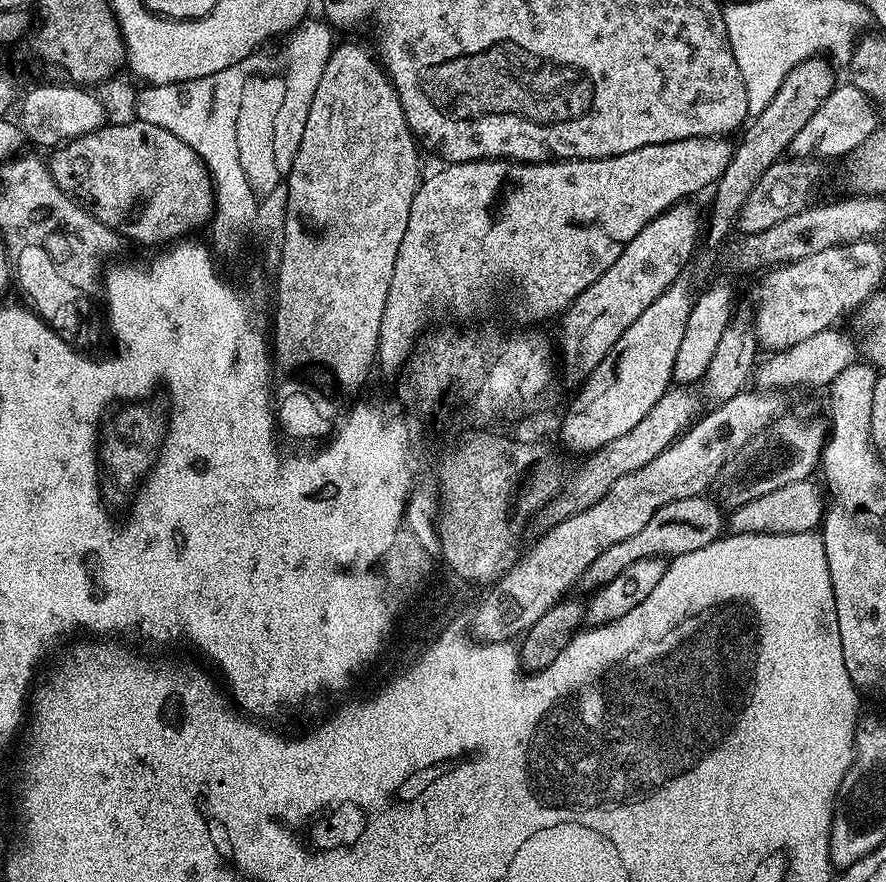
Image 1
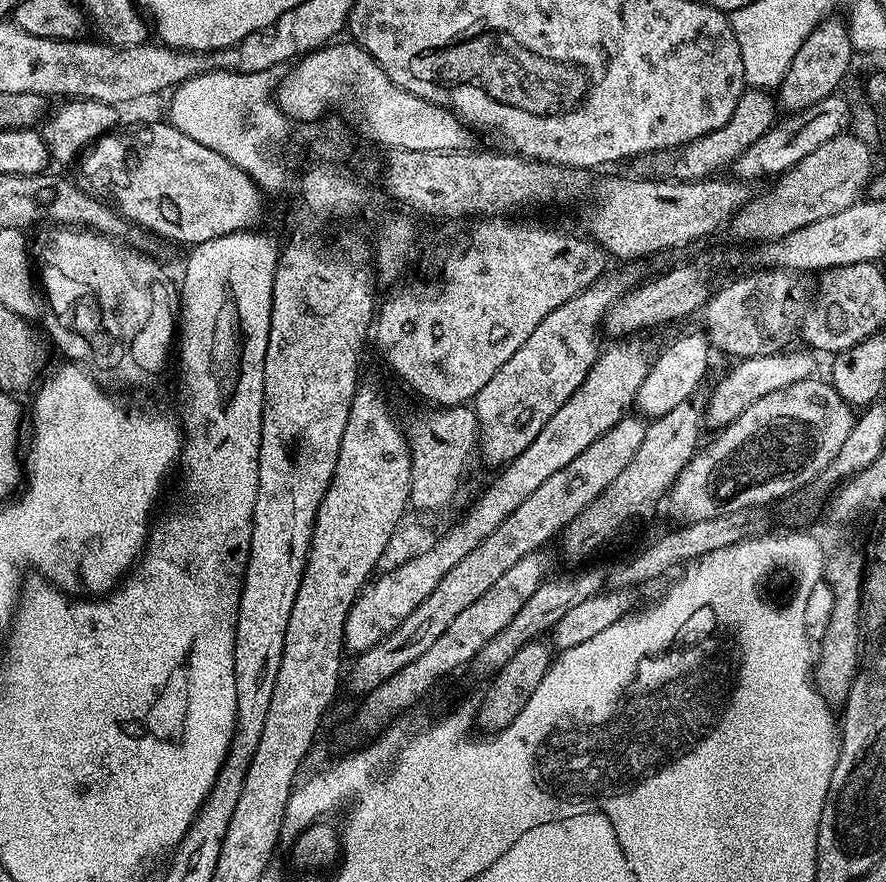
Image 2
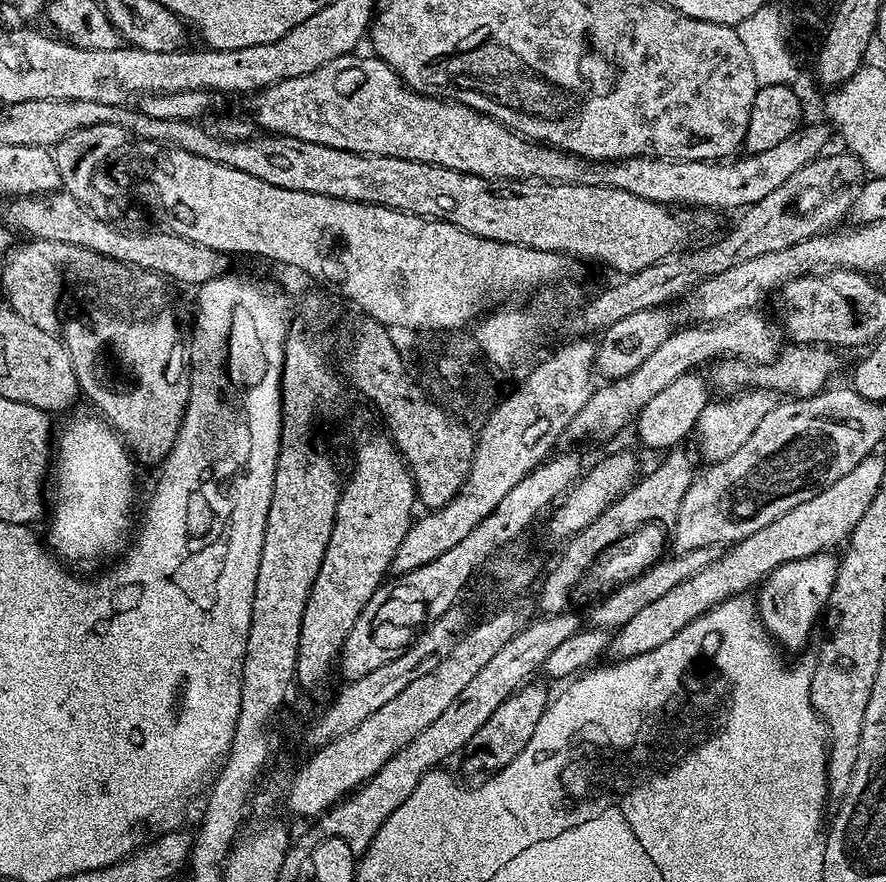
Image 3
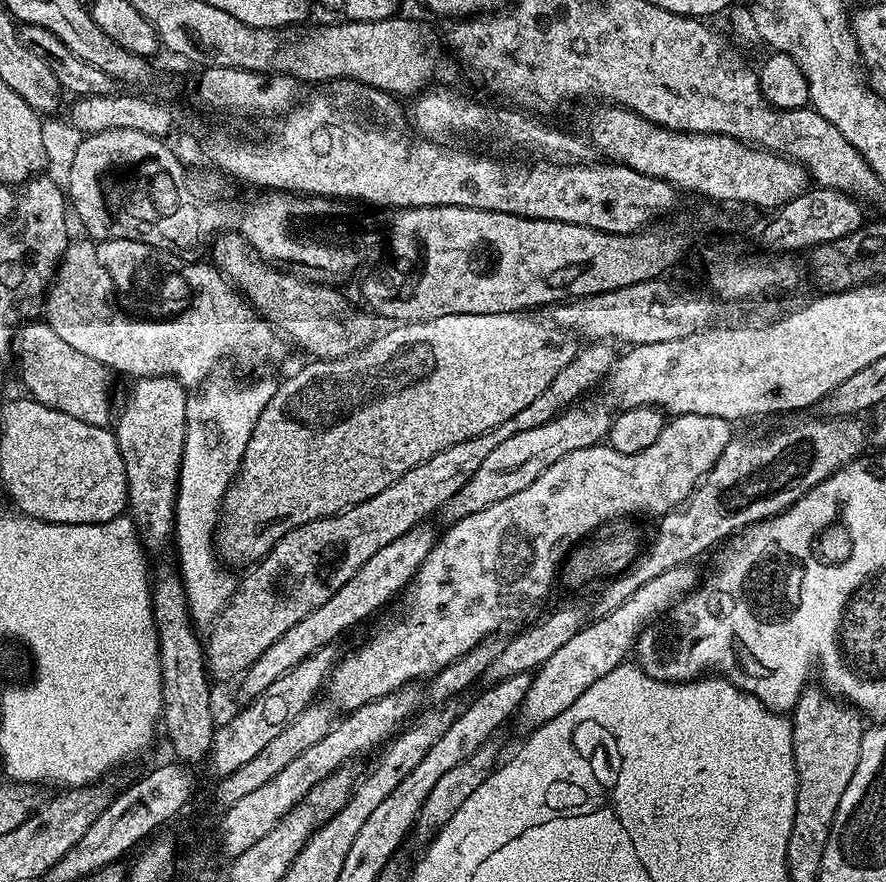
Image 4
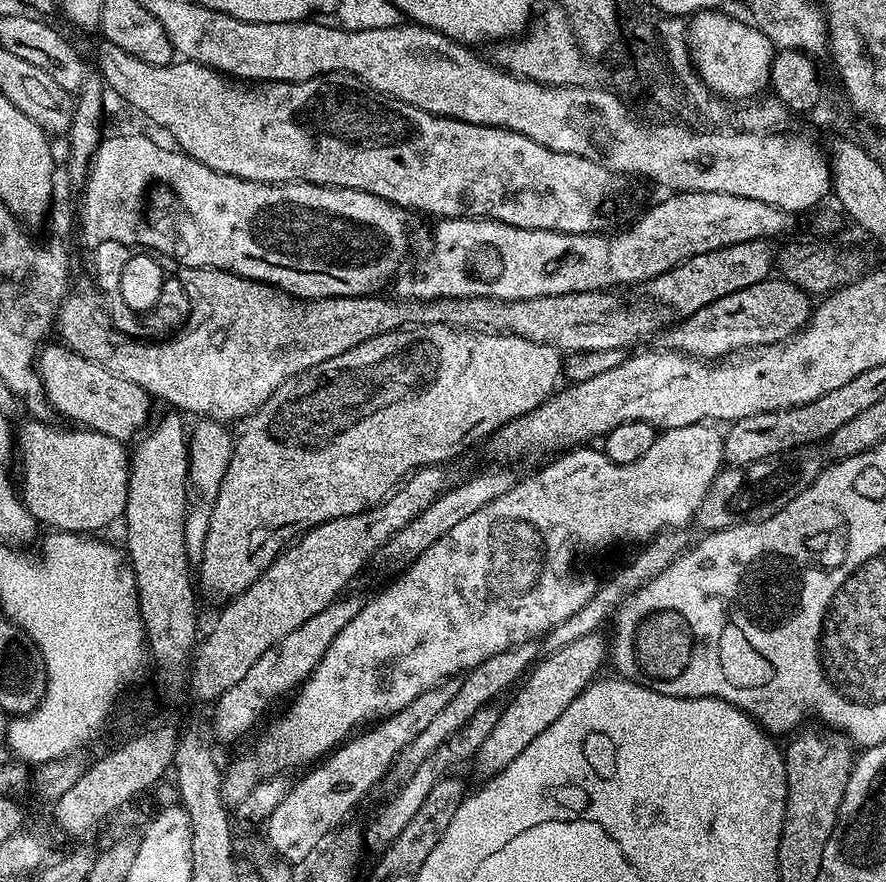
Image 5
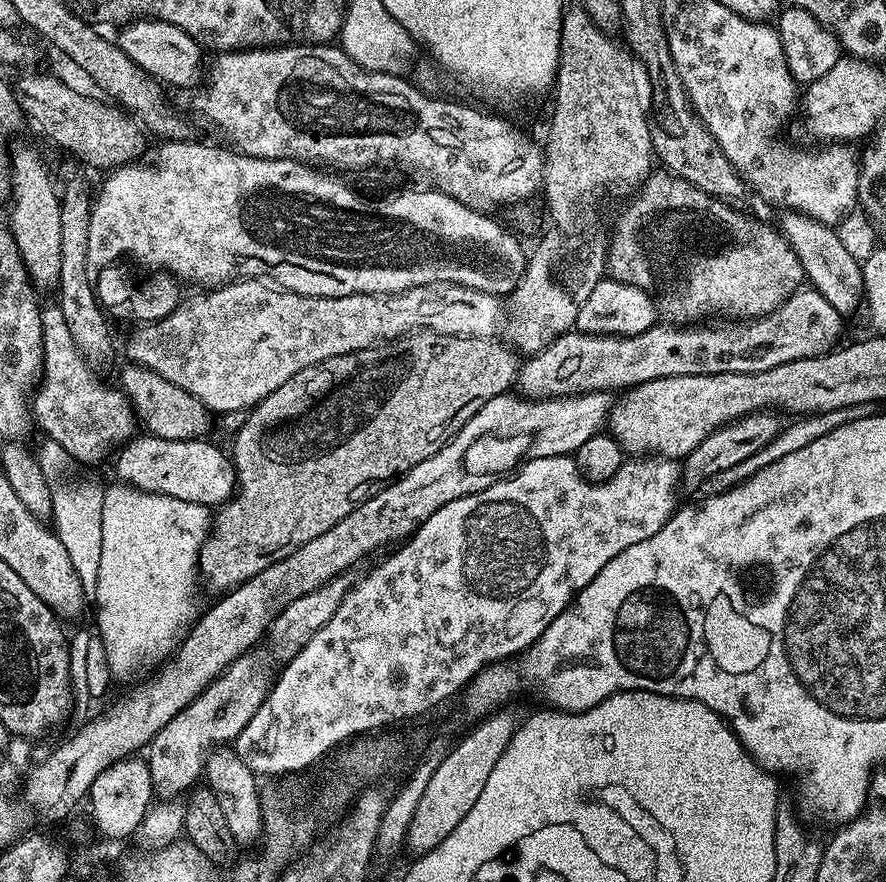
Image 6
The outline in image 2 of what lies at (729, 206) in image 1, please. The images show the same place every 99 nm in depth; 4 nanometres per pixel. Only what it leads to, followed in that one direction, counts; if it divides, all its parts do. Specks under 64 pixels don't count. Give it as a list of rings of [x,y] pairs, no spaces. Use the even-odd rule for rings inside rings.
[[[836,18],[825,20],[807,36],[806,42],[799,47],[787,68],[787,74],[778,89],[781,109],[785,109],[788,114],[801,113],[833,95],[850,68],[852,56],[854,57],[854,49],[847,25],[843,21],[836,21]]]

